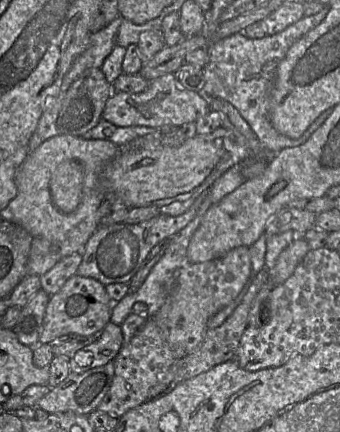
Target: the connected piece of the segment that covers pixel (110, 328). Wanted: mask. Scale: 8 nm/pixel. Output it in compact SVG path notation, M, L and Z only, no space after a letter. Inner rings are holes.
M110 321L100 332L95 333L95 341L86 345L83 349L78 350L75 356L69 359L71 372L81 374L92 368L100 367L113 361L122 348L123 343L124 339L121 326Z

